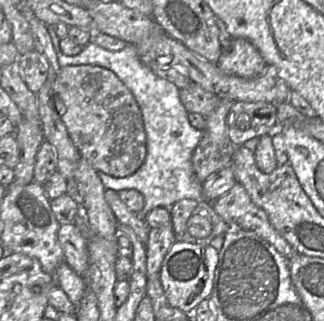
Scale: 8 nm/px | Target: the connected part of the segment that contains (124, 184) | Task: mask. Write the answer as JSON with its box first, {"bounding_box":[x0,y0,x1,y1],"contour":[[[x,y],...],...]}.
{"bounding_box":[48,27,206,214],"contour":[[[48,27],[48,32],[57,54],[60,68],[68,65],[85,64],[107,68],[114,72],[126,85],[126,87],[133,94],[139,106],[146,136],[145,160],[135,173],[124,178],[116,178],[101,171],[96,171],[96,174],[101,180],[104,188],[115,191],[134,189],[140,192],[144,197],[144,207],[141,211],[135,213],[148,214],[151,210],[157,207],[170,208],[176,202],[184,199],[206,201],[202,193],[203,182],[200,182],[197,178],[192,164],[192,156],[203,137],[203,131],[197,130],[191,126],[188,120],[188,112],[180,100],[179,88],[176,87],[175,84],[155,75],[141,60],[137,52],[136,45],[128,45],[128,43],[125,41],[105,33],[94,33],[92,41],[89,44],[83,46],[82,51],[78,55],[67,56],[61,51],[60,38],[53,30],[53,28]]]}

